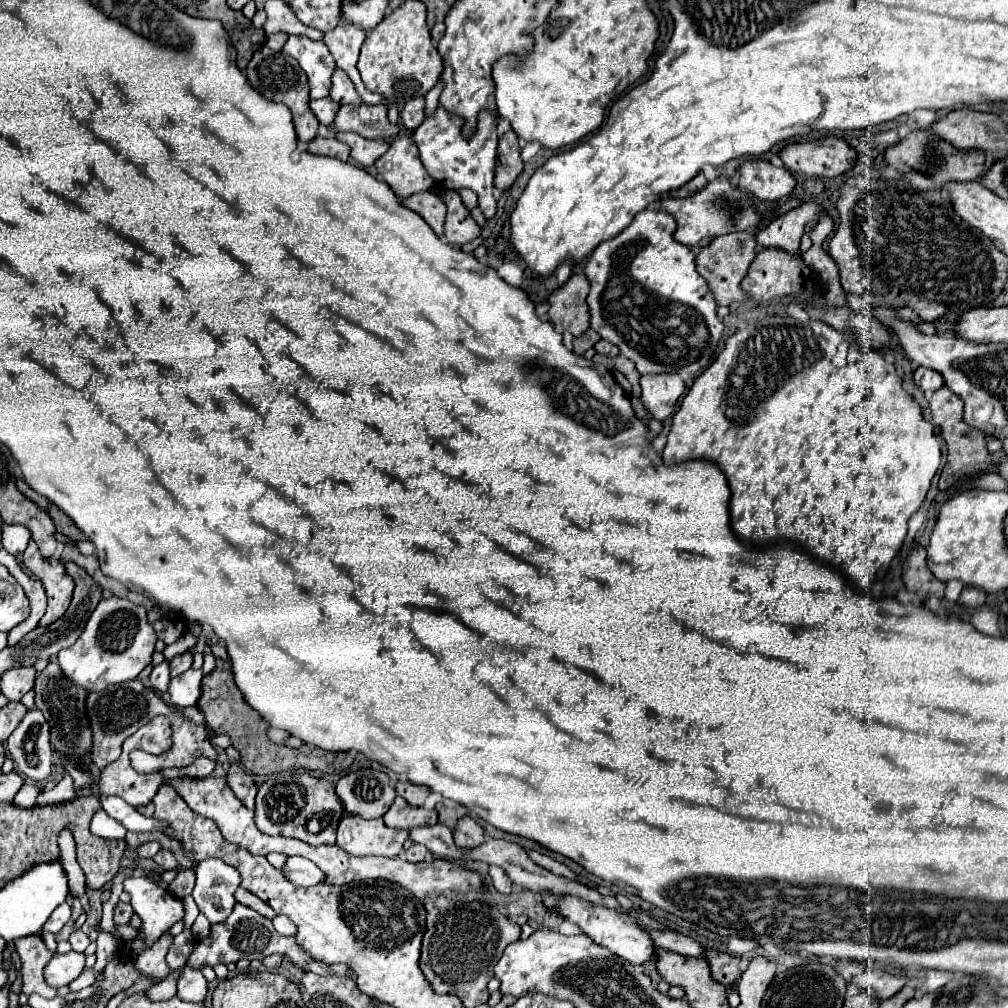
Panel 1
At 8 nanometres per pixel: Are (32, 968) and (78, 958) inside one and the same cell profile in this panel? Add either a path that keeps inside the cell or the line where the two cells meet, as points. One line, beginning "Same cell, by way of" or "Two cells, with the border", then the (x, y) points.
Two cells, with the border (53, 954), (53, 957), (50, 959), (50, 962), (44, 967), (43, 974), (45, 980), (48, 982), (48, 985), (57, 990)

